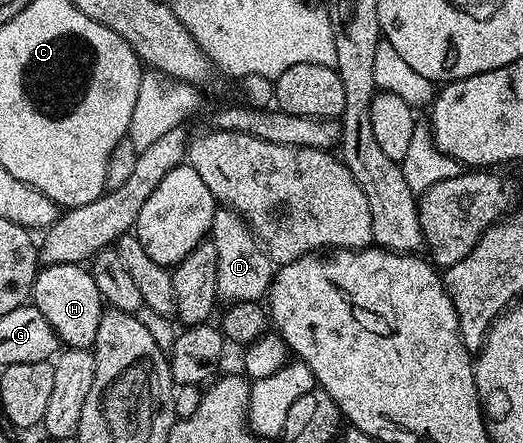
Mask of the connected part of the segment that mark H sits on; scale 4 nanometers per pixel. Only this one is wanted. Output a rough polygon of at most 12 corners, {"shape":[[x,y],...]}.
{"shape":[[77,263],[40,266],[33,306],[64,348],[94,348],[105,304]]}

